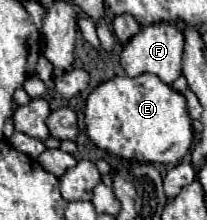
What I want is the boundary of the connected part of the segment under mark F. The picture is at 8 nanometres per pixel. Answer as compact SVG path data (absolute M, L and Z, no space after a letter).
M170 22L144 26L128 44L122 48L120 62L128 76L140 76L144 72L156 74L162 82L172 84L182 74L182 54L184 54L184 34Z

